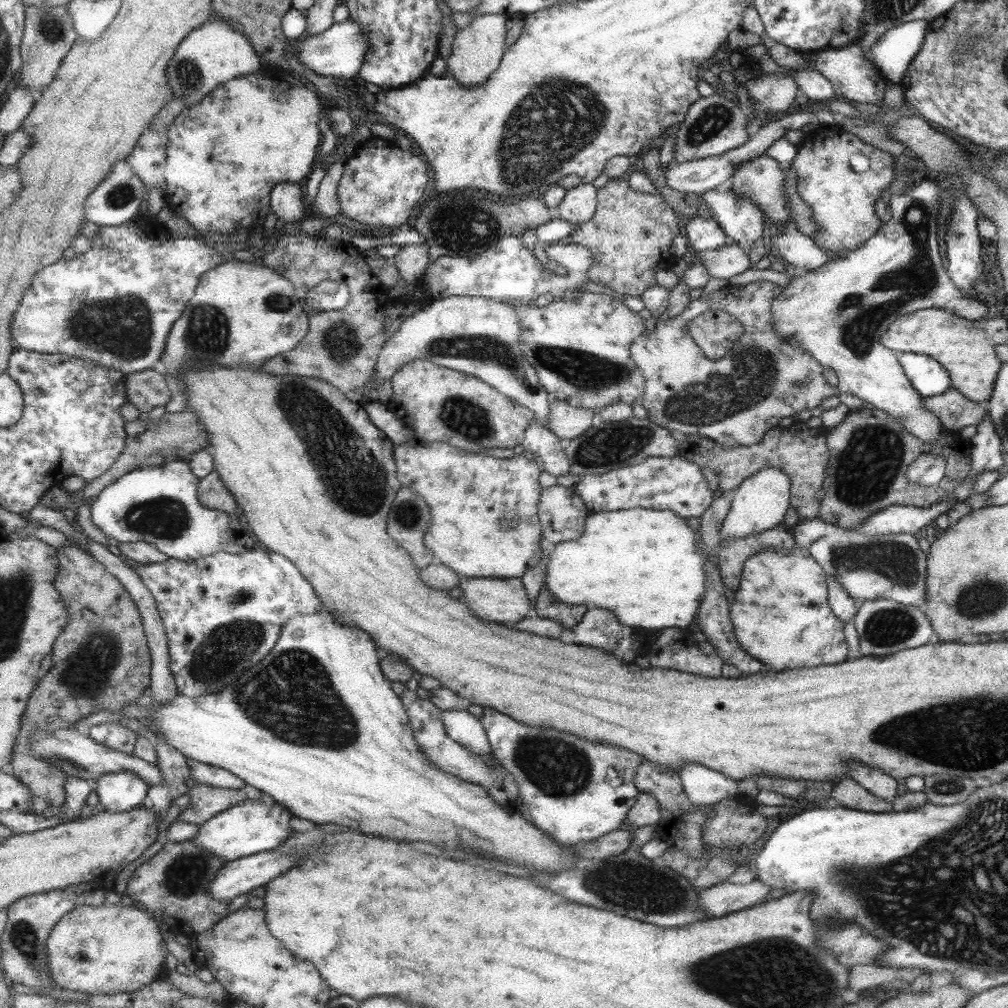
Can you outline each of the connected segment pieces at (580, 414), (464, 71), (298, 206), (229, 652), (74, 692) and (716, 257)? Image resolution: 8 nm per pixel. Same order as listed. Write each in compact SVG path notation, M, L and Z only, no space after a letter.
M551 399L549 404L548 429L562 441L571 441L584 434L592 420L597 417L593 410L588 408L575 408L567 402Z
M484 14L472 19L472 22L455 35L452 43L452 53L447 59L447 70L454 73L454 77L464 87L476 87L484 84L501 66L506 47L505 14Z
M294 182L276 184L270 190L271 211L276 214L279 222L298 222L306 216L305 198L304 189Z
M264 548L238 554L218 551L190 562L169 558L161 563L138 564L133 568L156 601L167 636L173 682L178 693L187 697L214 693L230 685L270 654L286 623L296 616L320 614L326 610L316 589L302 576L297 565L289 557Z
M78 544L66 545L60 556L56 587L69 608L70 624L54 648L52 672L38 685L26 711L11 767L11 772L32 788L33 813L38 815L52 806L65 806L69 776L56 764L34 754L34 735L42 730L78 728L77 721L89 714L129 707L130 701L146 694L152 679L152 650L138 604L126 584Z
M738 244L722 245L716 250L696 250L710 277L729 279L752 266L748 251Z

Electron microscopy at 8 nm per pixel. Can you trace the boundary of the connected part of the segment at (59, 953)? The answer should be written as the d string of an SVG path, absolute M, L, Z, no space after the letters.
M80 905L57 924L48 940L50 971L58 988L69 988L94 995L132 992L162 977L168 950L158 920L141 906Z

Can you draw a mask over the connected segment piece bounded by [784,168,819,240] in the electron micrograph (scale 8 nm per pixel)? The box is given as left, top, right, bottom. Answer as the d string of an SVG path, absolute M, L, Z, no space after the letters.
M786 168L784 172L786 176L786 200L790 204L790 224L794 224L802 234L814 240L814 237L819 234L818 226L816 226L816 220L812 216L809 204L802 200L796 190L796 171L792 168Z

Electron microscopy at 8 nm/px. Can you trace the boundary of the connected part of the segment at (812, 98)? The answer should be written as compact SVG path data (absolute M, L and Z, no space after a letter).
M815 68L794 71L794 80L806 101L824 103L834 99L835 90L832 83Z

